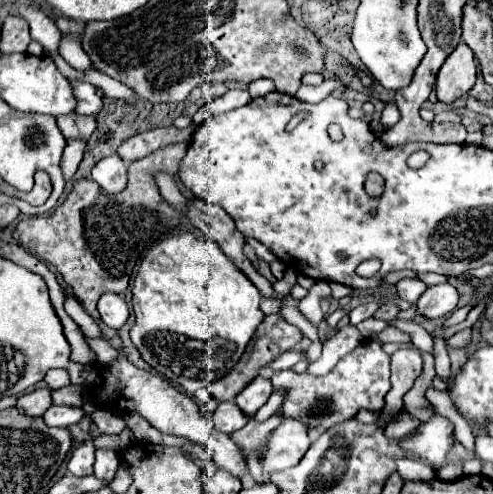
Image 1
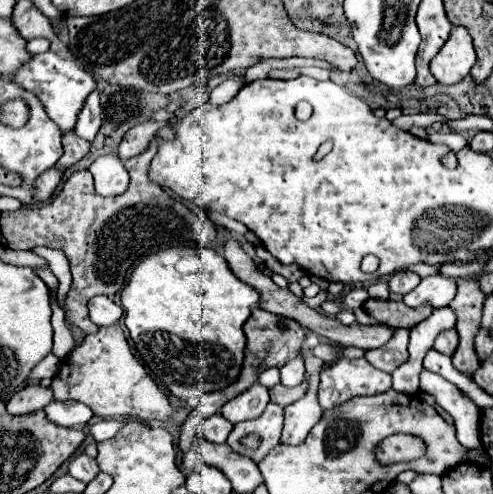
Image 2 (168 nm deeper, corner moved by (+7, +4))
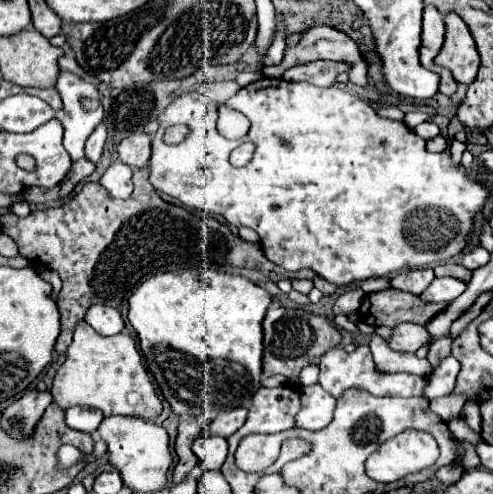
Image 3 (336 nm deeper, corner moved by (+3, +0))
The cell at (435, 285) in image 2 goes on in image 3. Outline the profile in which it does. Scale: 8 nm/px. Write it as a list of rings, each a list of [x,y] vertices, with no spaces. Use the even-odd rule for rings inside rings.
[[[436,277],[430,287],[420,295],[424,297],[424,301],[454,301],[458,295],[462,295],[466,291],[466,283],[456,279],[456,277]]]

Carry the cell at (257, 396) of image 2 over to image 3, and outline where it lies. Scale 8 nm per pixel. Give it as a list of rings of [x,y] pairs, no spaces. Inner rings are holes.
[[[234,409],[234,411],[218,413],[218,417],[206,427],[206,433],[228,439],[232,433],[236,433],[244,425],[246,415],[248,415],[246,409]]]

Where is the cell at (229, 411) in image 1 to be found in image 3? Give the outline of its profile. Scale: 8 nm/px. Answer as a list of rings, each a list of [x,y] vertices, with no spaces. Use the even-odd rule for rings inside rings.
[[[202,435],[194,441],[192,451],[200,459],[200,465],[204,467],[204,471],[212,471],[212,469],[222,467],[226,453],[228,453],[228,443],[226,443],[226,439],[220,439],[220,437]]]

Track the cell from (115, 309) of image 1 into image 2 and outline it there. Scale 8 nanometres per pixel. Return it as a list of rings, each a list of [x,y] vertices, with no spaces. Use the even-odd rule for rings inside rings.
[[[98,295],[92,297],[88,301],[88,309],[90,309],[90,319],[98,325],[98,327],[106,327],[116,323],[122,317],[122,309],[106,295]]]

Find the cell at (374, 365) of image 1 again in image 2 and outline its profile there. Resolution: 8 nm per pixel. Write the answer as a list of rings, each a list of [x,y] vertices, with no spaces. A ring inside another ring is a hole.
[[[340,359],[334,367],[320,373],[320,407],[334,409],[356,395],[380,395],[392,387],[392,377],[362,359]]]

